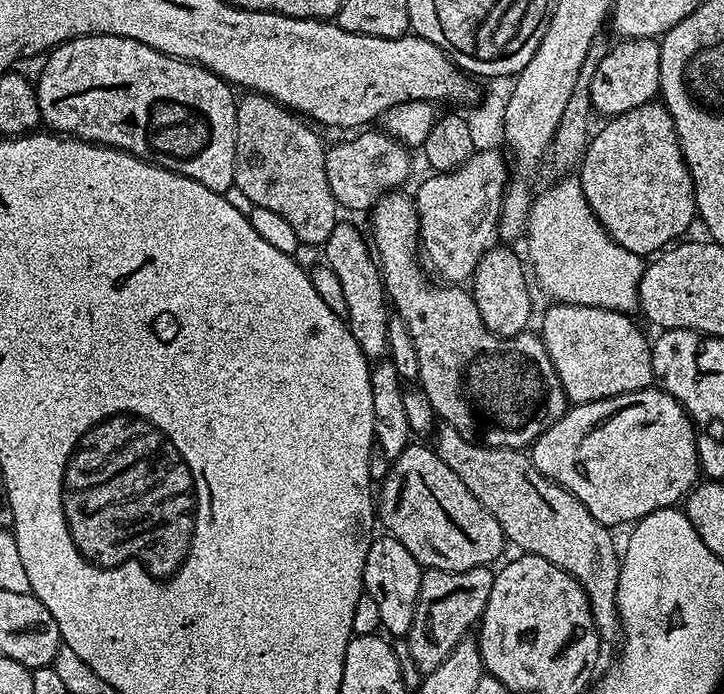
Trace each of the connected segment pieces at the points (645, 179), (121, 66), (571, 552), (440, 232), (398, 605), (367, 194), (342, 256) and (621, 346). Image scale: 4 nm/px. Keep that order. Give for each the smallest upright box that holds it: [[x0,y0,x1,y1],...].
[[578,103,697,258],[35,36,237,194],[434,423,623,645],[414,147,510,285],[364,534,422,637],[324,130,413,213],[322,222,390,361],[538,302,653,404]]

